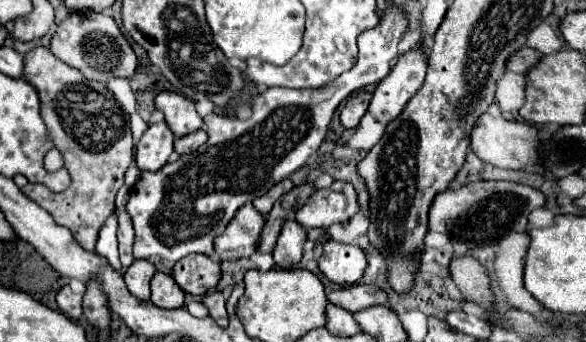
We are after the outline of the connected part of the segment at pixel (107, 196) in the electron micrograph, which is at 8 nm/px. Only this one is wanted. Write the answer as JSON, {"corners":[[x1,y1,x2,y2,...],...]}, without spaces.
{"corners":[[35,46,25,54,23,78,37,88,47,136,61,152,63,168,71,176,69,188,61,194,31,190,31,186,27,190,23,188,23,194,45,208,59,226,67,228,81,248,95,252,99,228,115,214,115,194,125,184,125,172,133,160,129,114,105,84,89,82,75,68,57,60,45,46]]}

